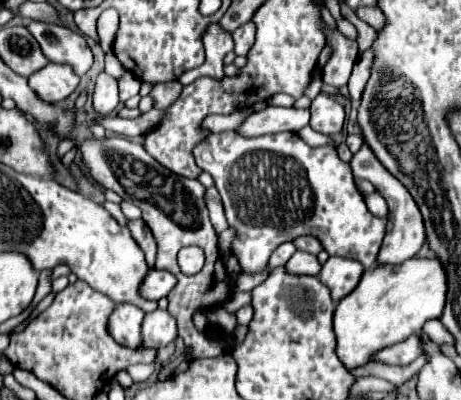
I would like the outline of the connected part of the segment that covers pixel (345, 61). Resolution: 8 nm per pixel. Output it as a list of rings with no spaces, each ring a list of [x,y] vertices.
[[[325,26],[327,42],[333,46],[333,56],[329,58],[327,66],[323,68],[323,82],[335,88],[341,88],[349,82],[353,64],[359,56],[359,46],[355,40],[345,38],[339,30],[331,30]]]

